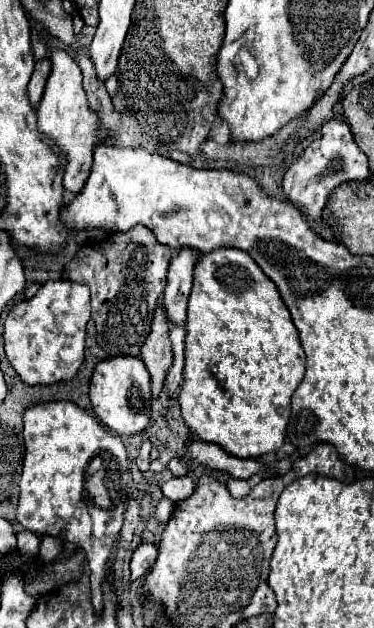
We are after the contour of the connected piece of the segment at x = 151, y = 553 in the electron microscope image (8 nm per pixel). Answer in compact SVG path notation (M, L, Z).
M140 543L132 553L130 579L144 577L144 573L148 573L150 567L154 565L156 557L158 557L158 547L154 543Z

